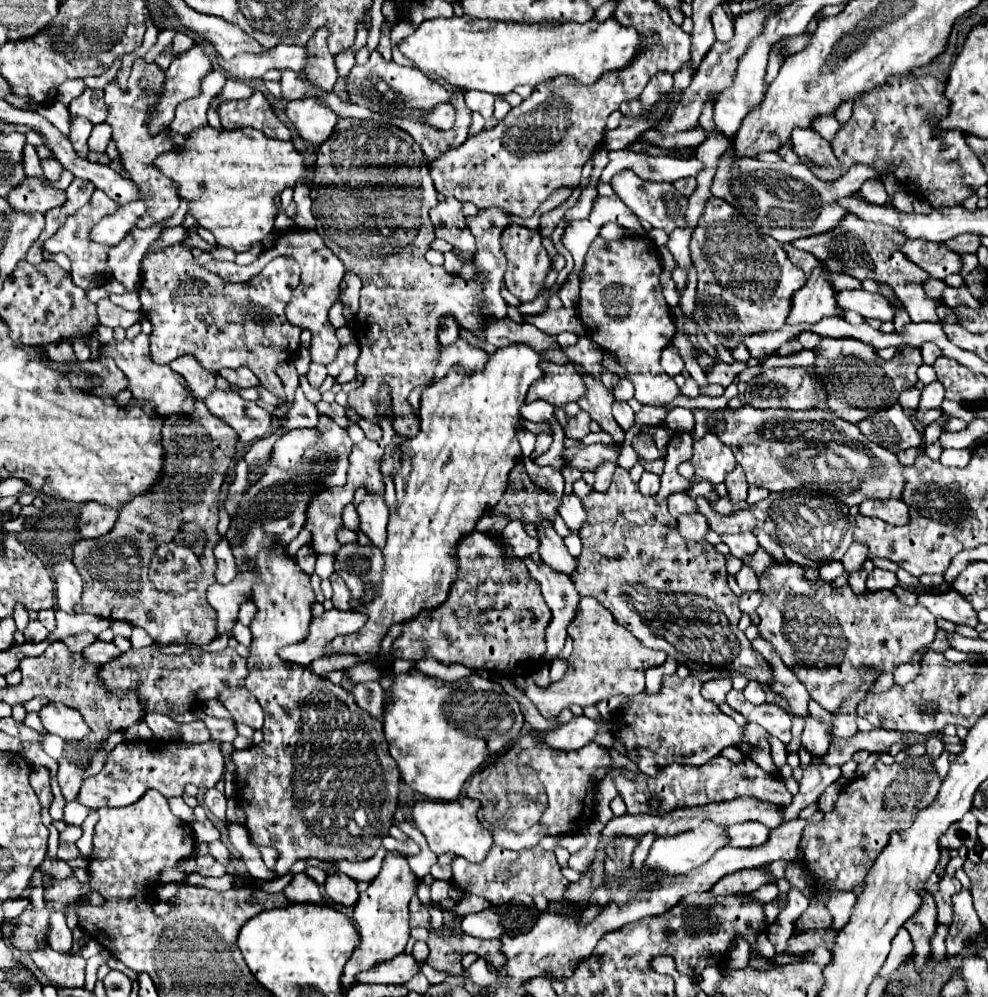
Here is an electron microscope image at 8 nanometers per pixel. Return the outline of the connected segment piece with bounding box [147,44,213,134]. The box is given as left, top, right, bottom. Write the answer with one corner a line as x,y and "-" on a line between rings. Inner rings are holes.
193,44
191,50
177,56
169,70
163,94
155,106
155,114
147,118
151,134
157,134
163,126
169,126
179,102
199,96
201,80
213,70
213,60
203,52
201,44

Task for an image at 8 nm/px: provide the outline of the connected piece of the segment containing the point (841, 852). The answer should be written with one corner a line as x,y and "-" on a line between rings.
921,756
913,764
883,764
877,760
867,776
843,786
831,814
825,814
819,822
807,822
801,844
807,868
809,872
815,872
815,878
823,878
823,888
817,890
809,902
809,908
799,920
795,920
797,932
831,928
833,918
825,902
837,892
851,892
853,888
863,886
875,858
881,854
883,846
887,846
889,834
899,830
899,826
911,826
913,814
931,806
931,802
925,802
931,798
931,792
927,790
933,788
937,794
939,786
941,778
929,756

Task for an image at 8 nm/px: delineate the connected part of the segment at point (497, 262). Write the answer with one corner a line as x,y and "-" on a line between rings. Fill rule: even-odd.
489,208
489,210
481,210
477,216
473,218
467,218
467,226
471,230
471,234
475,236
477,240
477,254
475,254
475,260
479,264
479,272
487,272
489,274
489,280
485,282
485,314
487,316
495,316
495,318
503,318
505,316
505,300
501,298
499,290
503,286
503,274
505,274
505,254
503,254
503,248
501,248
501,242
499,242
499,234
503,232
503,228
509,224
509,218
505,212
501,212
499,208

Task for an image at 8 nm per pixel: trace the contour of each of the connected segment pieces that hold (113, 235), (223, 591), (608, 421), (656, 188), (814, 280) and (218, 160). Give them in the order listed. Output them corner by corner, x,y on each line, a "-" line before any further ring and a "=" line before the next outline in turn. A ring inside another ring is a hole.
131,202
127,206
119,206
115,214
103,218
91,230
91,240
115,246
137,226
143,214
145,214
145,202
=
251,570
239,572
228,584
209,586
207,600
217,613
217,634
232,630
237,621
239,608
247,598
251,598
251,590
255,584
259,584
259,574
=
591,376
585,378
585,384
589,388
589,394
579,400
579,406
601,426
603,432
607,432
613,440
623,440
625,432
621,426
615,422
611,414
611,404
615,402
611,390
607,390
601,382
593,380
=
623,170
619,174
613,176
611,186
615,190
615,194
627,204
629,210
633,210
633,214
637,218
641,218
643,222
651,224
653,228
661,228
667,234
673,232
675,228
685,224
685,212
687,212
687,196
683,196
681,192
675,190
673,184
659,184
659,182
643,182
635,172
631,170
=
815,268
807,284
791,296
791,310
785,324
809,324
825,316
837,316
835,292
825,280
825,270
=
205,126
189,134
185,146
161,154
155,164
179,184
179,192
189,200
197,224
211,230
219,246
235,252
247,252
275,230
275,196
299,184
307,172
303,156
291,142
269,140
255,128
217,132
-
201,182
205,182
205,190
201,190

